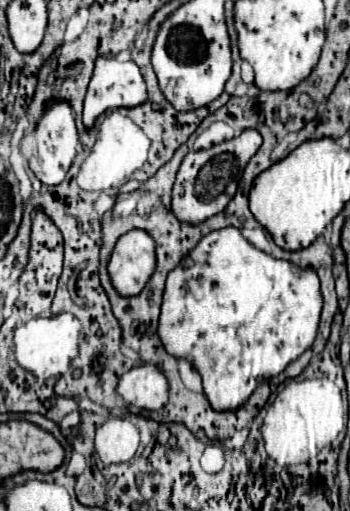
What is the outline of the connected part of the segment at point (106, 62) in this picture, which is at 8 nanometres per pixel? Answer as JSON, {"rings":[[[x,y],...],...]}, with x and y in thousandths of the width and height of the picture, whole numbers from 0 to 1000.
{"rings":[[[283,108],[271,119],[271,139],[243,186],[243,213],[237,213],[237,245],[243,252],[266,252],[277,229],[311,213],[340,213],[340,209],[397,209],[420,194],[420,170],[414,159],[397,143],[397,131],[380,119],[346,123],[323,112],[294,112]]]}

